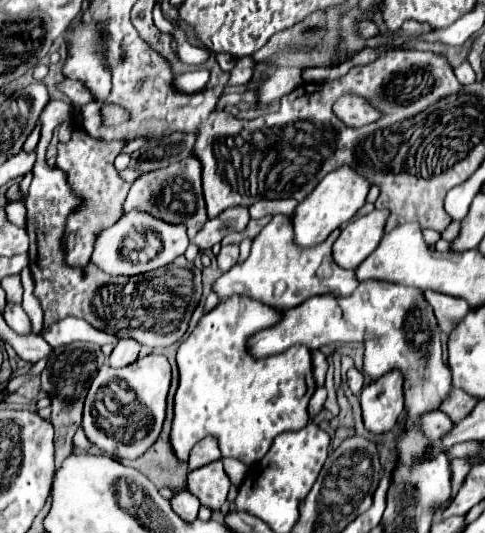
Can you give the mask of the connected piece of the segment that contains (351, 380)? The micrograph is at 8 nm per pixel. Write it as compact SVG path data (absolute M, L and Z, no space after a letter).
M356 366L348 370L348 386L350 386L350 390L352 390L356 396L360 394L360 390L362 390L362 386L364 386L364 374L362 374Z

